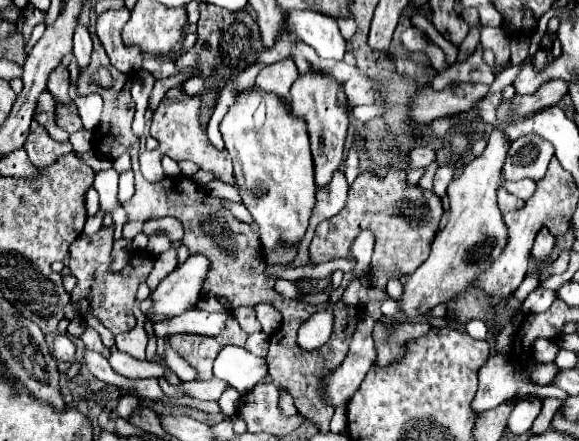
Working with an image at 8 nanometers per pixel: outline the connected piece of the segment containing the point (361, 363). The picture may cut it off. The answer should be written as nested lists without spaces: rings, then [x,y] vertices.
[[[368,314],[358,322],[358,328],[350,340],[350,350],[344,362],[326,378],[326,402],[332,406],[346,404],[350,396],[358,390],[360,382],[368,374],[374,358],[376,348],[372,340],[374,318]]]

